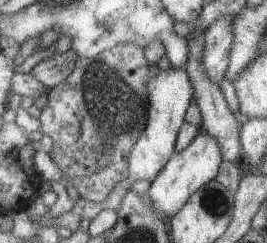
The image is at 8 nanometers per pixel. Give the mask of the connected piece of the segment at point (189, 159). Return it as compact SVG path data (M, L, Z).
M200 130L184 150L175 152L169 162L166 162L164 169L151 182L147 194L150 196L149 200L152 200L154 212L158 212L158 216L162 216L165 221L178 214L198 188L217 178L219 167L223 162L219 141Z

